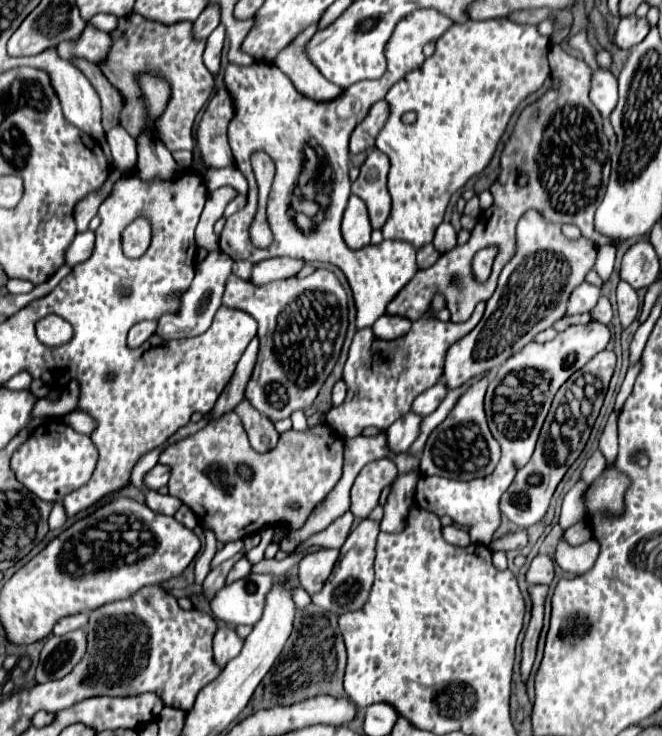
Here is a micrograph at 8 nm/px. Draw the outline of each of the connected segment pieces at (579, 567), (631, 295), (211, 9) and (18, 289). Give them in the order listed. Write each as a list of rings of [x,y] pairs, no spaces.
[[[594,539],[578,545],[578,547],[570,547],[568,543],[558,543],[554,557],[564,573],[582,575],[594,565],[594,561],[598,557],[598,549],[600,547]]]
[[[620,281],[620,285],[618,285],[618,313],[620,313],[620,321],[622,321],[624,329],[638,317],[638,311],[640,311],[640,299],[638,299],[636,291],[626,281]]]
[[[210,3],[194,23],[194,37],[206,39],[218,27],[218,23],[220,23],[220,5]]]
[[[10,279],[8,281],[8,293],[12,293],[12,295],[18,295],[18,293],[30,293],[32,291],[32,283],[28,283],[28,281],[18,281],[18,279]]]

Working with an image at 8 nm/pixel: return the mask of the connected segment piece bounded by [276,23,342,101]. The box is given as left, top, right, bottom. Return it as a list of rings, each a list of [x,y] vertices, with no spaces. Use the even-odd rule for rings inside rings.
[[[318,23],[302,29],[290,41],[290,45],[286,45],[278,53],[276,59],[280,61],[280,69],[284,71],[284,75],[290,77],[290,81],[294,83],[296,91],[300,91],[304,97],[312,101],[332,101],[342,93],[342,87],[336,87],[334,83],[326,81],[304,53],[304,45],[316,33],[316,29]]]

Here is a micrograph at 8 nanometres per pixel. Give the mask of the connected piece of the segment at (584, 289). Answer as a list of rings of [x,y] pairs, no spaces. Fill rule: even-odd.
[[[582,283],[574,289],[574,293],[570,295],[570,301],[568,301],[568,315],[574,315],[574,313],[584,313],[584,311],[590,311],[600,299],[600,287],[596,285],[590,285],[590,283]]]

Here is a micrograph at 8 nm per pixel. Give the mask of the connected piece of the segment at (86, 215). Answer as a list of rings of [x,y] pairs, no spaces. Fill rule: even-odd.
[[[112,169],[110,179],[104,185],[104,189],[100,189],[96,193],[90,193],[86,199],[82,199],[76,205],[76,225],[78,225],[78,231],[88,231],[88,225],[90,225],[92,217],[98,213],[98,207],[102,205],[102,201],[108,197],[108,193],[112,189],[112,181],[118,181],[118,179],[120,179],[120,173],[116,169]]]

